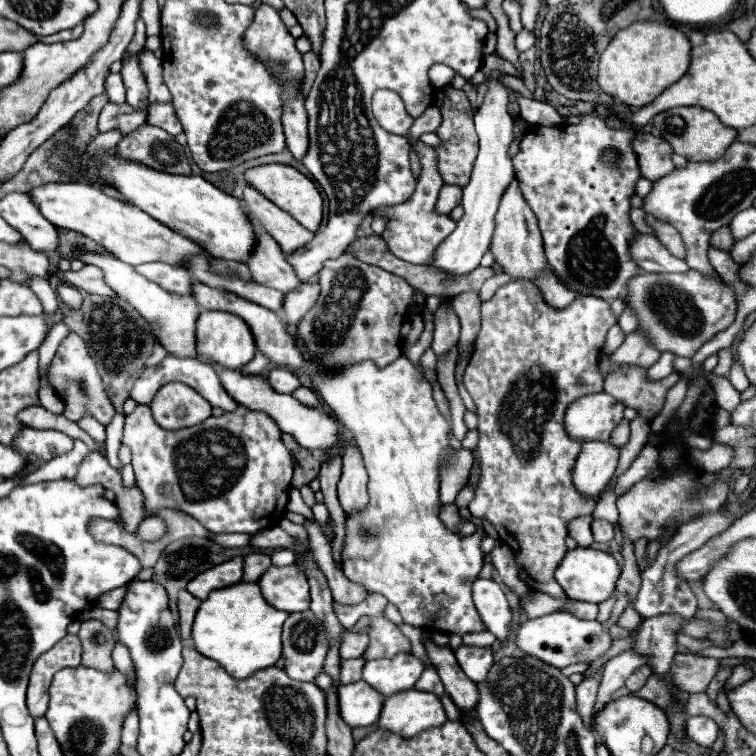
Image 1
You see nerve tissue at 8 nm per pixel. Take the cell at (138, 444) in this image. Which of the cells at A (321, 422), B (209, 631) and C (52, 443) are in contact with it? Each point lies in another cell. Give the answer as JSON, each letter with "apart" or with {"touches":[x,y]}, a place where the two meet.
{"A":{"touches":[263,414]},"B":"apart","C":"apart"}

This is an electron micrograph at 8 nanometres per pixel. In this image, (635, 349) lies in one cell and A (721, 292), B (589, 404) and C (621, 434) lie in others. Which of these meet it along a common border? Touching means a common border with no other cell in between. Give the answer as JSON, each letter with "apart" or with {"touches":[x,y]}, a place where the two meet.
{"A":{"touches":[650,339]},"B":"apart","C":"apart"}

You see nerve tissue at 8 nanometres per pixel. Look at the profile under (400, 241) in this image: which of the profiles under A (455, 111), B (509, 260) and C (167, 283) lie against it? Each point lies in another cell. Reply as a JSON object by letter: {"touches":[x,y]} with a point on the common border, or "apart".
{"A":{"touches":[437,167]},"B":"apart","C":"apart"}

